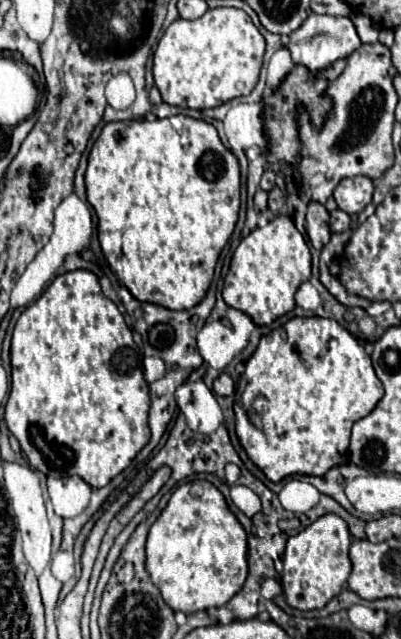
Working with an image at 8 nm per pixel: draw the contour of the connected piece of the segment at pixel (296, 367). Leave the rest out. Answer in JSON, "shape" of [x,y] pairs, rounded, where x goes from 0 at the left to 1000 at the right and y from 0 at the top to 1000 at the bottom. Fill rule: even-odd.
{"shape":[[[731,496],[706,512],[656,524],[616,565],[586,612],[586,674],[616,715],[681,756],[741,740],[800,746],[815,734],[850,725],[870,700],[880,662],[915,653],[950,621],[955,599],[930,581],[925,559],[855,509],[805,496]]]}

